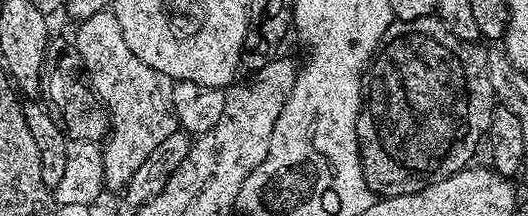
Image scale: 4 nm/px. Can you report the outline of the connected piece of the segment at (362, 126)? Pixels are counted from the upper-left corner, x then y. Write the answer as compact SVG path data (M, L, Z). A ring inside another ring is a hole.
M437 16L421 17L415 21L395 20L384 31L384 35L378 40L378 48L374 51L374 56L368 66L368 72L364 77L364 92L362 94L362 112L358 114L358 155L362 160L362 174L366 180L366 185L379 198L399 197L420 191L432 183L440 183L440 179L448 179L452 174L459 173L467 168L474 157L474 152L478 149L478 144L483 144L488 123L492 123L492 111L496 107L492 83L488 79L486 63L488 60L487 50L481 49L481 44L467 43L461 41L444 23L438 20Z

